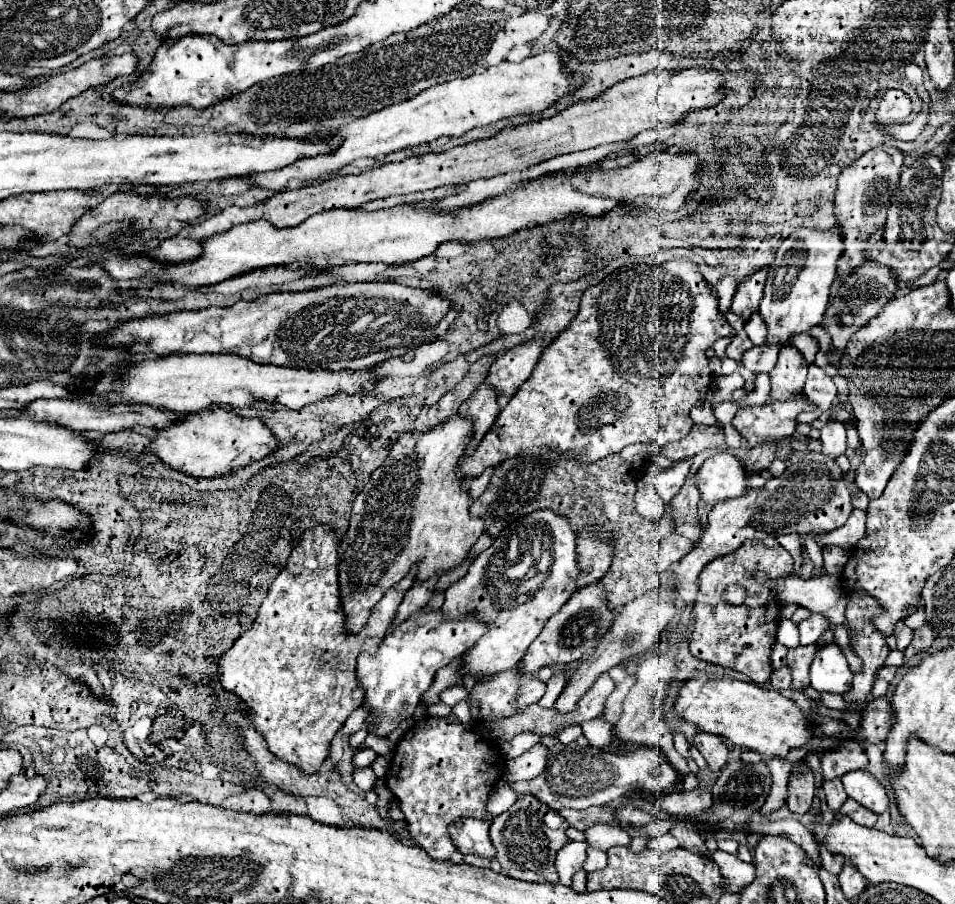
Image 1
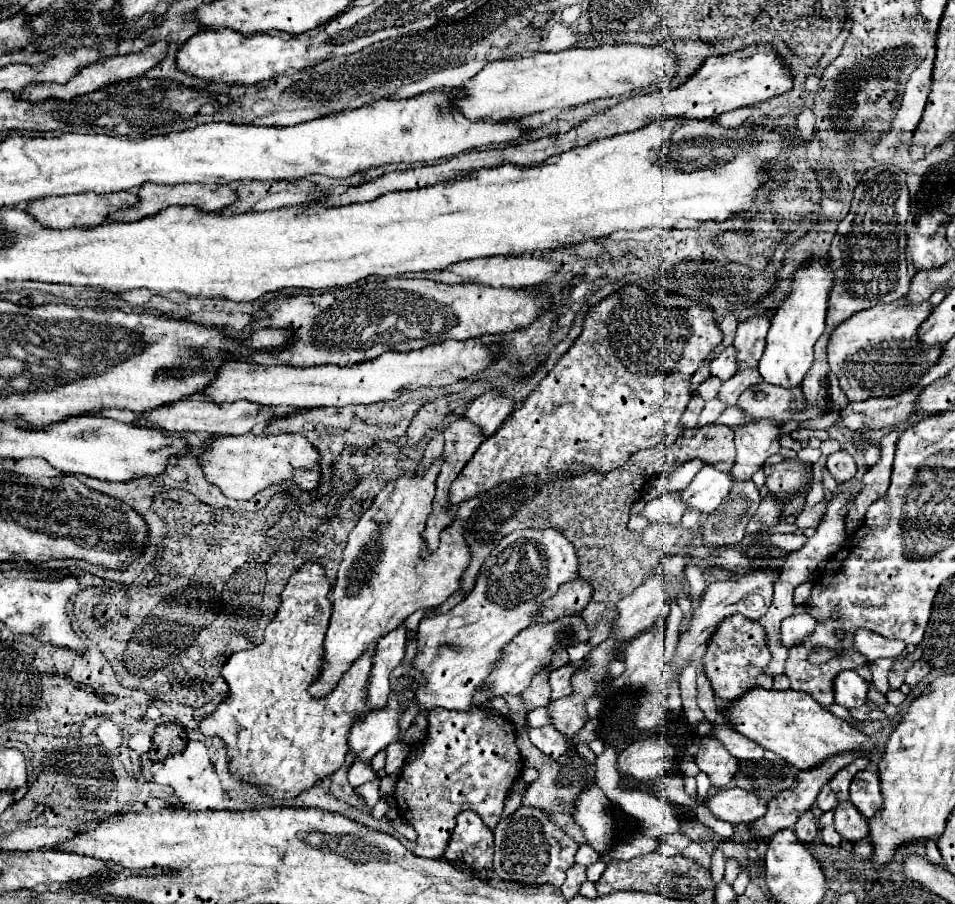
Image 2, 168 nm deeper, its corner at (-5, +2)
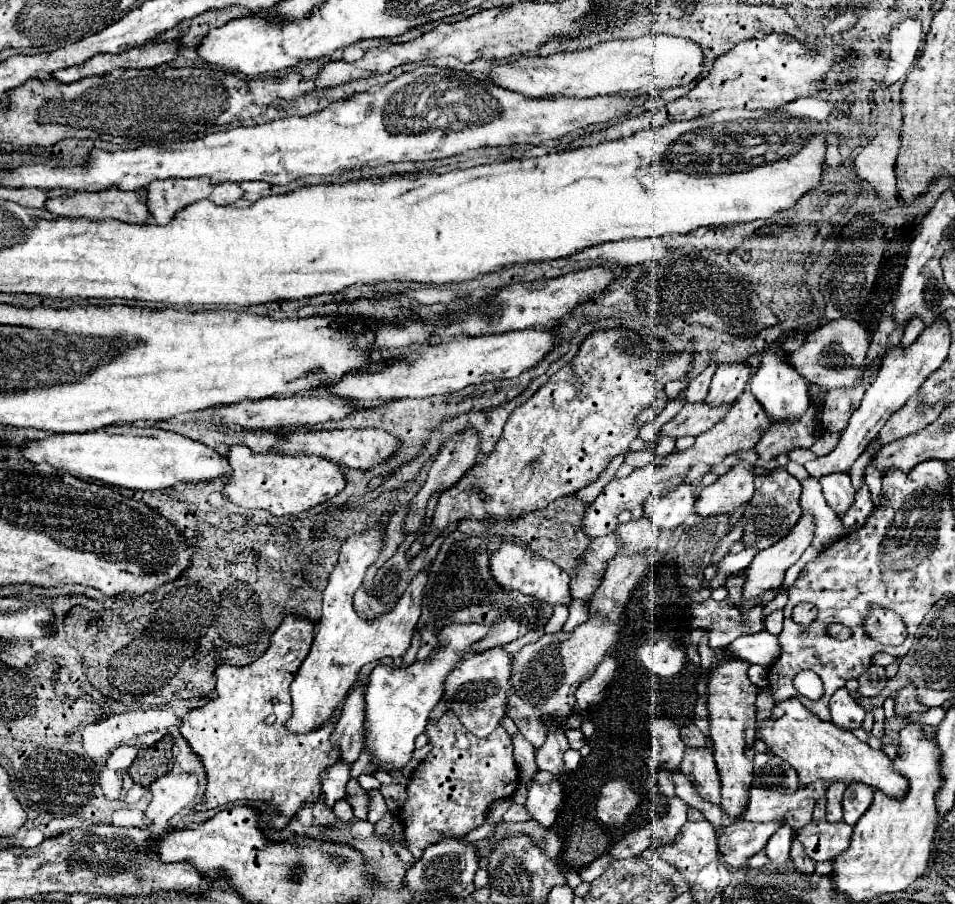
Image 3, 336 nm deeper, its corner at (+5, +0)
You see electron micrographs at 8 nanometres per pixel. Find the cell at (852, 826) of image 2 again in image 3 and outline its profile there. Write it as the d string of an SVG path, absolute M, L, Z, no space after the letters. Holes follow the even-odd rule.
M818 821L818 823L808 823L802 829L798 829L798 841L804 845L806 855L820 863L820 861L830 861L836 859L842 851L848 849L850 845L850 835L852 827L840 823L828 823L828 821Z

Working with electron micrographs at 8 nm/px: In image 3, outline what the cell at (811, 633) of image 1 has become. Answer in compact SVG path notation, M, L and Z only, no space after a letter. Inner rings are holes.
M760 631L754 635L744 635L734 639L728 647L724 647L722 657L734 657L742 659L750 665L772 665L778 659L780 653L780 643L778 637L770 635L768 631Z

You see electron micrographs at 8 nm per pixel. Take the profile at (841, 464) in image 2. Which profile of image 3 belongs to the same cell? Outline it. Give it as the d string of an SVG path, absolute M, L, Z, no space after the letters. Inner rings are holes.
M832 473L832 475L824 475L820 483L822 483L826 503L836 515L842 517L846 509L850 509L850 505L854 503L854 495L856 495L850 477L846 473Z

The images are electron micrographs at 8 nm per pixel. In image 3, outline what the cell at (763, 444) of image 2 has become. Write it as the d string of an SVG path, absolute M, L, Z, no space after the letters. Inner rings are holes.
M738 465L726 475L718 477L716 483L702 487L694 511L698 517L730 515L736 507L750 501L752 495L754 495L752 465Z

